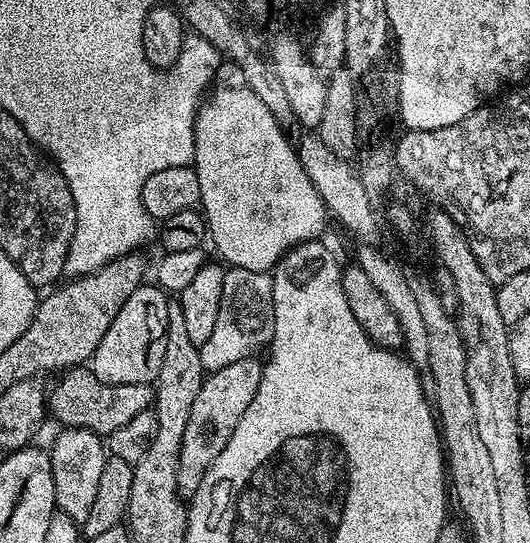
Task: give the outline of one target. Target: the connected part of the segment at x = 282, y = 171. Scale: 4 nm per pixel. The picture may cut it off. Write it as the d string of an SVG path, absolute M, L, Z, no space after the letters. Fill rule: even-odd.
M240 83L228 85L225 89L215 89L213 88L201 100L200 107L196 110L196 126L194 127L194 155L196 156L194 168L200 184L204 223L210 234L210 241L216 244L217 251L225 257L223 260L229 266L267 273L275 270L277 263L284 258L284 254L295 249L297 245L302 245L305 241L317 240L321 236L320 232L323 231L324 224L330 221L330 214L328 208L324 206L324 200L318 195L314 183L310 183L310 175L306 175L306 171L302 167L300 156L296 154L296 145L293 142L288 142L289 134L275 121L274 115L270 113L269 108L262 103L262 100L254 95L254 91Z

